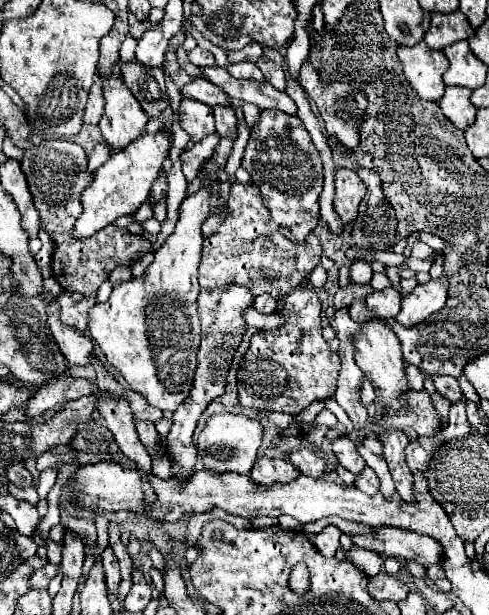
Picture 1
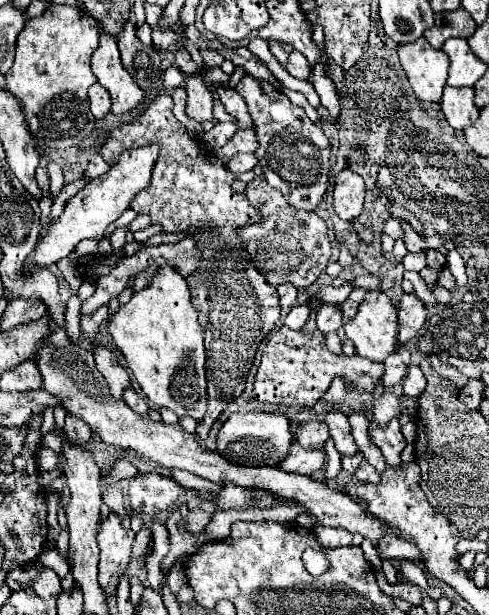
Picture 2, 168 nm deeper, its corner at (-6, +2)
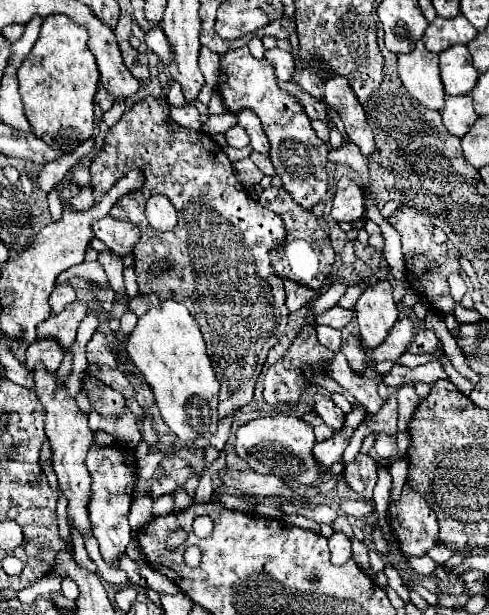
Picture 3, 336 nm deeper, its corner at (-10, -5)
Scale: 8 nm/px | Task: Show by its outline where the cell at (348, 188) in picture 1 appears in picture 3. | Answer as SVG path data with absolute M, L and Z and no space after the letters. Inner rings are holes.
M341 178L337 182L333 208L331 208L333 220L335 222L355 222L363 216L363 212L365 212L363 190L351 178Z

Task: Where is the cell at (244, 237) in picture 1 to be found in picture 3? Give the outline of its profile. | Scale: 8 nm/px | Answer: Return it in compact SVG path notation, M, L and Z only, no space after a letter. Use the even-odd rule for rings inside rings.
M267 188L261 196L261 200L267 200L267 208L275 214L283 214L283 222L287 226L287 242L277 248L271 254L271 266L281 278L291 278L303 286L309 286L313 290L321 290L325 286L325 280L331 276L335 266L335 252L329 240L329 234L319 226L317 218L295 204L291 196L283 188Z

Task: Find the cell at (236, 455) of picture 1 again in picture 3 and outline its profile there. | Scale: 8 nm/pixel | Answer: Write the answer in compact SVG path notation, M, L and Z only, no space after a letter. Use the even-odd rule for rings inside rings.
M269 416L243 424L237 430L235 450L239 458L245 460L249 468L253 468L259 474L275 474L281 480L311 486L327 474L323 472L323 468L319 468L319 464L315 464L315 456L311 452L313 444L315 434L311 424L307 424L305 420L295 416Z

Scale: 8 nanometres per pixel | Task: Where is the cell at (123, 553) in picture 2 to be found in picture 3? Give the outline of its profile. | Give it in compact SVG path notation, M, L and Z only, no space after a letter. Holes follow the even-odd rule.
M97 442L91 444L91 452L87 454L87 468L93 476L93 488L91 488L91 532L99 540L101 556L111 566L117 568L117 556L125 552L127 544L131 542L131 528L127 522L129 508L133 502L133 492L137 484L137 468L135 468L135 456L133 450L121 442L113 442L109 446L101 446Z

